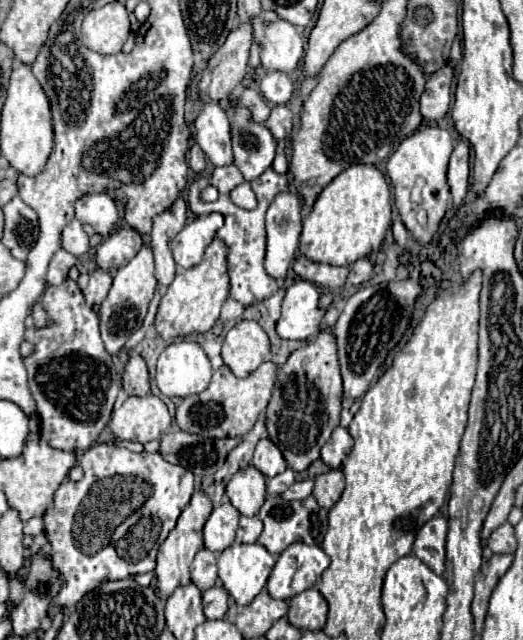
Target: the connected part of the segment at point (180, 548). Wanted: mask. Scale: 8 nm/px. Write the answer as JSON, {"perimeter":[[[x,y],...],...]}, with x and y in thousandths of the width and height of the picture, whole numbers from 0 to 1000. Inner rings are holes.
{"perimeter":[[[375,766],[367,772],[367,781],[363,788],[348,797],[344,809],[340,809],[340,819],[333,822],[333,828],[325,828],[321,841],[310,847],[306,859],[302,859],[302,884],[298,884],[298,903],[302,903],[302,922],[310,931],[325,931],[340,913],[356,916],[363,913],[363,881],[375,869],[375,863],[390,853],[390,844],[386,844],[386,825],[405,800],[405,781],[394,775],[394,769],[386,766]]]}

